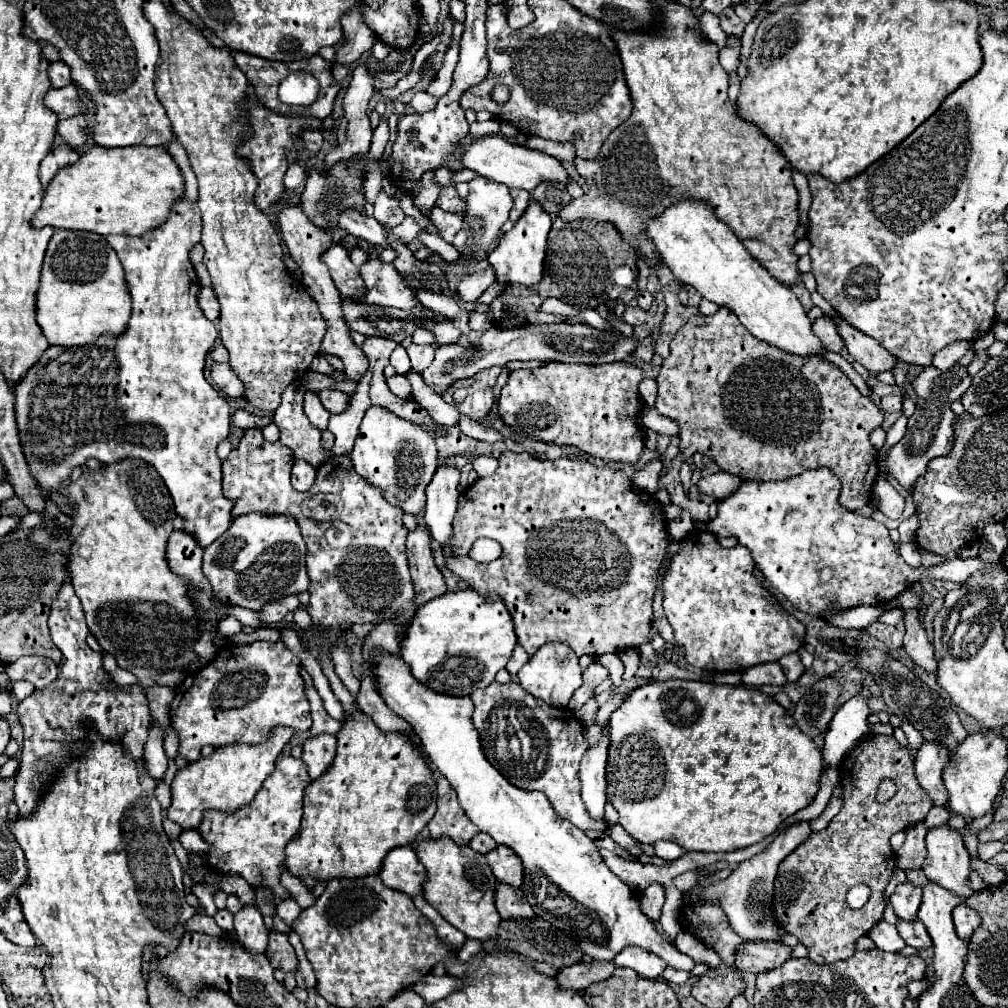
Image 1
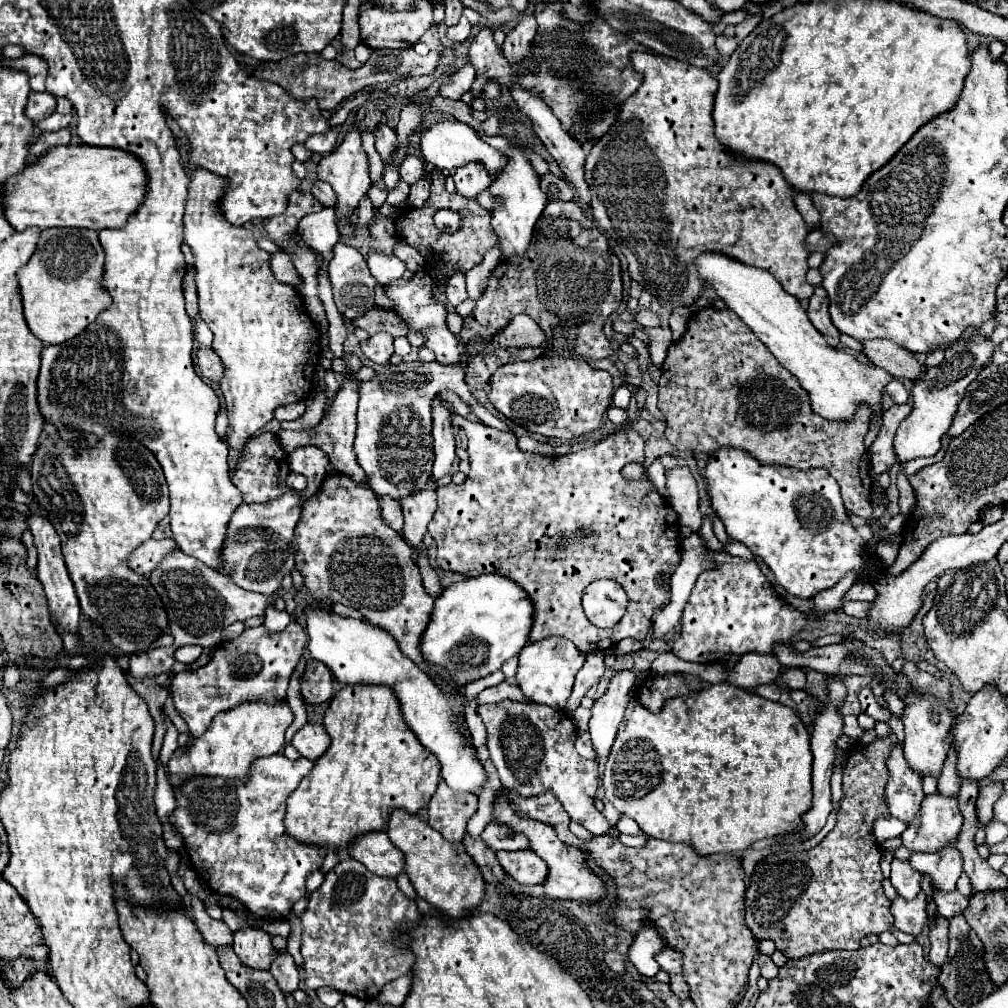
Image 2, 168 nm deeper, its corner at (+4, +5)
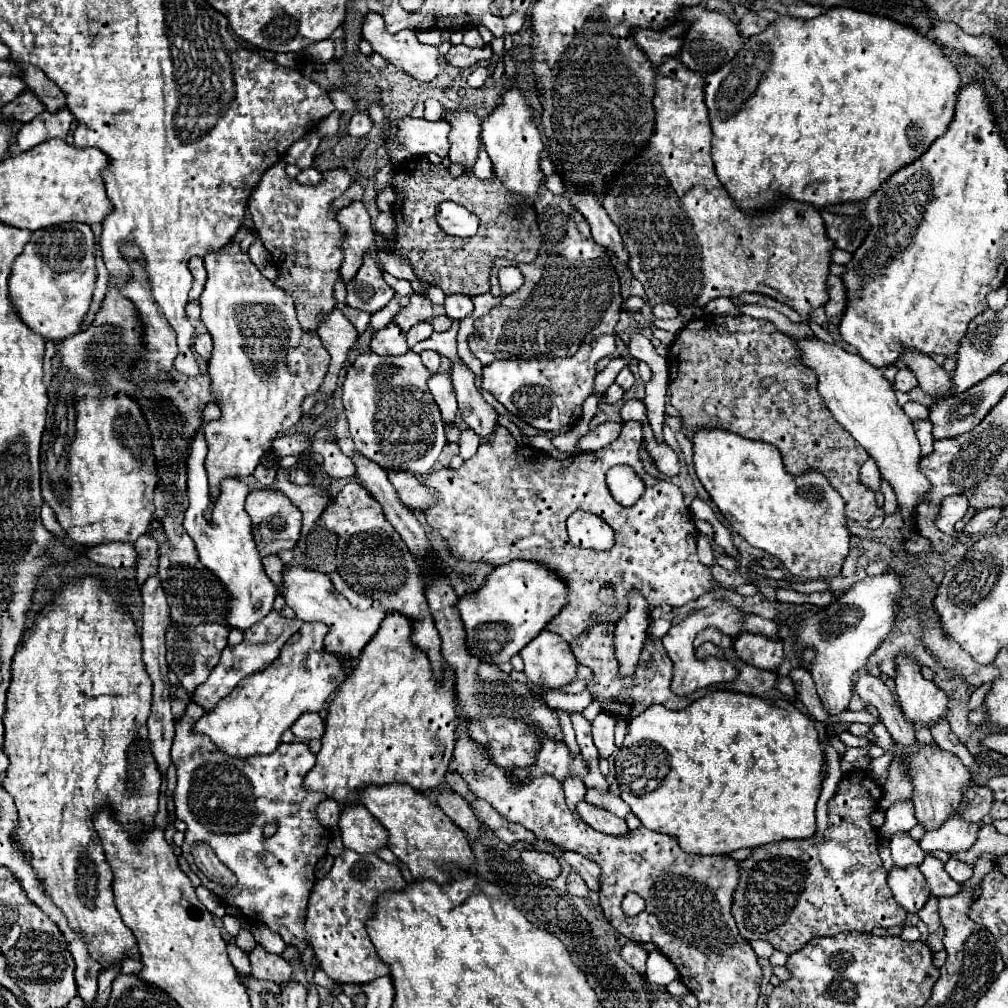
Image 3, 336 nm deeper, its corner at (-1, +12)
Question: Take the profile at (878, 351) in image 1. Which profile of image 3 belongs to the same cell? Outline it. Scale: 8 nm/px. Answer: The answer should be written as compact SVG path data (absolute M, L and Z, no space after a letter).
M907 350L901 358L901 364L905 364L907 368L911 368L917 374L919 386L925 394L929 394L931 398L943 398L953 390L953 382L951 382L951 374L945 372L941 366L937 366L929 356L915 352L915 350Z

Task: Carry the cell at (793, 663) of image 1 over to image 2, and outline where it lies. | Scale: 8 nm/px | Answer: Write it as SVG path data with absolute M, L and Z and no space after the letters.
M784 667L780 679L782 679L790 689L800 689L800 687L804 687L804 683L806 683L804 671L802 671L800 667Z

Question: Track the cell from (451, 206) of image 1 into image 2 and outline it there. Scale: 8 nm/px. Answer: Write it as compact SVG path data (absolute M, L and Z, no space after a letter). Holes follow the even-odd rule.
M434 169L432 171L432 187L430 187L430 199L418 207L418 209L412 209L408 207L404 211L404 215L400 217L398 221L398 237L402 241L406 241L408 245L416 247L426 259L442 259L446 265L448 265L448 273L452 275L452 267L454 265L460 265L462 271L468 271L472 269L476 263L482 261L486 249L490 247L496 247L496 235L492 231L492 213L488 209L482 209L478 203L474 201L466 201L462 195L454 193L446 193L444 189L444 175L440 169ZM442 207L448 207L448 209L454 209L458 211L460 215L460 229L454 233L454 235L438 235L436 229L432 227L432 217L438 209Z

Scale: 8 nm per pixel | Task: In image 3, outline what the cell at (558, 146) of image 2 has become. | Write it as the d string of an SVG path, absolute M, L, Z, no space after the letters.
M587 192L587 196L583 196L583 198L579 196L579 200L575 200L575 196L569 196L569 200L585 216L585 220L591 224L591 236L593 236L593 240L599 246L611 250L617 256L617 260L627 266L629 252L625 250L623 238L621 238L617 226L607 216L605 208L601 204L595 204L595 198L591 196L591 192Z

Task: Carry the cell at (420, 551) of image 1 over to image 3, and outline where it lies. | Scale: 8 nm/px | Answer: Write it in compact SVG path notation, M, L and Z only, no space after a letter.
M387 472L389 482L393 484L393 488L397 490L399 500L409 506L409 508L417 508L417 510L425 510L431 504L435 504L435 494L431 492L431 488L423 486L411 472Z

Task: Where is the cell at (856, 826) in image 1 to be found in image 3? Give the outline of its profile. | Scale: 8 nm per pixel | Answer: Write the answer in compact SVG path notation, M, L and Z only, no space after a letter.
M849 772L839 782L839 790L827 802L829 826L823 836L803 840L783 840L753 850L739 862L739 884L733 894L733 918L739 934L747 940L765 940L785 954L799 952L807 942L819 936L835 936L839 932L871 932L873 928L891 928L903 924L907 912L895 902L887 884L887 870L879 858L879 834L869 824L869 814L879 806L883 788L871 780L867 772Z

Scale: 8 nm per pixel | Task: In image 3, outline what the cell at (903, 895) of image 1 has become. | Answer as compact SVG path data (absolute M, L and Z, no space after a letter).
M909 832L893 834L891 840L889 840L889 848L891 848L893 862L897 866L909 866L909 864L917 866L925 858L925 852L919 848L919 842L913 840L909 836Z

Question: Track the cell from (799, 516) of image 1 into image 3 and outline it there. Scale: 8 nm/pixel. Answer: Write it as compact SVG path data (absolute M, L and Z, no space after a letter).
M711 428L711 430L695 430L693 434L693 464L695 464L695 472L701 480L701 484L705 486L705 490L709 492L711 500L717 504L717 508L721 510L721 514L727 518L727 522L731 524L731 528L741 534L751 546L755 548L761 548L765 550L767 554L775 556L777 560L781 560L787 570L793 574L793 576L801 576L801 578L811 578L811 580L819 580L819 578L833 578L837 574L841 574L841 568L843 568L843 562L849 554L849 530L847 530L847 520L843 516L843 498L831 488L831 484L827 484L827 478L823 478L823 474L819 472L807 472L803 476L791 476L785 466L783 466L783 460L779 456L779 450L767 442L751 442L747 438L741 438L733 432L727 432L727 430L719 430L719 428Z

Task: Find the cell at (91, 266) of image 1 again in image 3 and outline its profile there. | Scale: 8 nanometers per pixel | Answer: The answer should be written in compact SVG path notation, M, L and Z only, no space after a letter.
M69 222L31 232L23 252L13 262L9 298L17 316L45 340L63 340L79 332L95 290L95 238L87 224Z

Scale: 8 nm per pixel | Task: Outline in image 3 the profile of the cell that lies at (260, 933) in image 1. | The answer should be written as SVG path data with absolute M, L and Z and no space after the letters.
M257 946L251 956L251 968L253 968L253 978L257 980L269 980L275 984L287 984L291 980L291 966L277 954L265 952L261 946Z

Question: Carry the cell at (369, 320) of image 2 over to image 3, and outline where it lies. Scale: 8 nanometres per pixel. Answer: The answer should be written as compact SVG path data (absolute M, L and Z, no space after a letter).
M413 294L409 306L401 308L401 312L395 316L395 324L397 324L401 330L407 332L411 326L429 320L429 318L431 318L431 312L433 312L433 304L431 304L425 296Z

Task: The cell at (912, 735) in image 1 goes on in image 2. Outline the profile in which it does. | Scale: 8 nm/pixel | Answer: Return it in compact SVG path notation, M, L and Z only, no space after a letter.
M884 693L884 699L886 699L886 703L888 703L888 709L898 717L898 719L902 719L902 711L904 711L904 703L898 699L898 697L894 697L892 693Z

